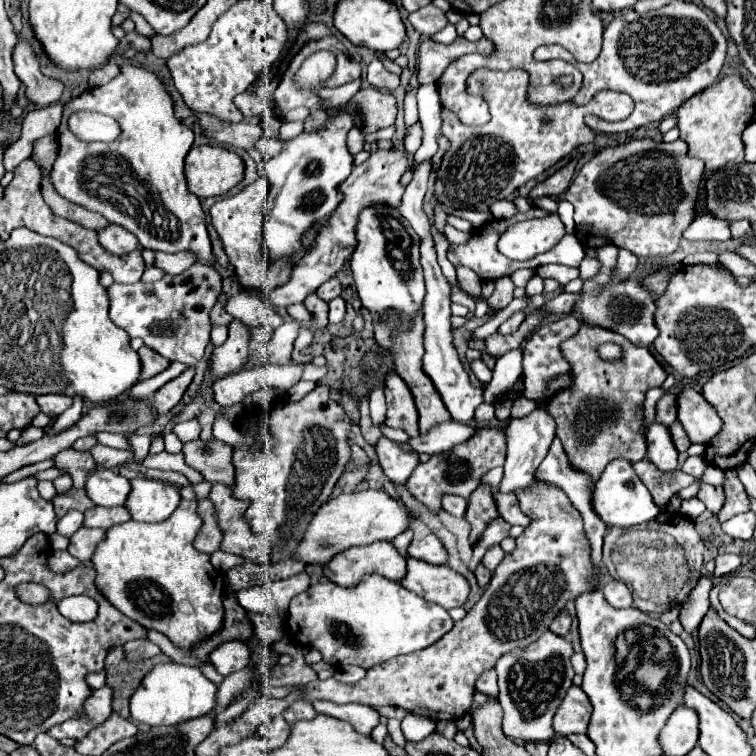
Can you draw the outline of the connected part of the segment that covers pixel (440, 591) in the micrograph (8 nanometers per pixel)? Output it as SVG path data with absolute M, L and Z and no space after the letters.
M415 558L407 560L407 576L401 584L445 610L463 606L469 596L469 582L461 574L449 566L433 566Z

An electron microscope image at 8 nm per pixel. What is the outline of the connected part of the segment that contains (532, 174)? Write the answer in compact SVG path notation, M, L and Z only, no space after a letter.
M487 70L487 102L491 106L491 120L483 126L465 126L449 108L441 108L441 134L451 142L451 148L445 152L439 168L435 170L435 200L445 208L455 210L479 210L487 212L489 206L497 200L509 198L519 186L537 178L559 160L569 156L577 146L591 144L595 140L595 132L585 126L585 108L575 104L553 104L553 106L539 106L529 102L527 98L529 88L529 74L525 70L511 70L511 72L493 72Z

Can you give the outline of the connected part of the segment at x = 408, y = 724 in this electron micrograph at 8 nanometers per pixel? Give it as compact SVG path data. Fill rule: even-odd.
M407 714L401 722L401 730L403 730L407 740L417 742L417 740L423 740L425 736L429 736L435 730L435 722L429 720L429 718L423 718L423 716Z

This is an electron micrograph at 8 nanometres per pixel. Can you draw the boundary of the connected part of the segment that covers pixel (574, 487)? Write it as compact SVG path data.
M555 438L553 444L551 444L551 448L549 448L549 452L547 452L547 456L545 456L545 460L539 464L539 468L537 468L537 472L535 472L535 478L541 480L541 482L547 482L547 484L551 484L551 486L561 488L561 490L567 494L567 498L571 500L571 504L579 510L579 514L581 514L581 518L583 518L583 522L585 522L585 534L587 534L587 538L589 538L589 542L591 542L593 565L600 567L603 534L607 532L607 526L605 526L605 522L597 516L597 512L593 510L593 490L595 490L595 482L593 482L591 474L573 468L573 464L569 462L569 458L567 458L567 454L565 454L561 442Z

